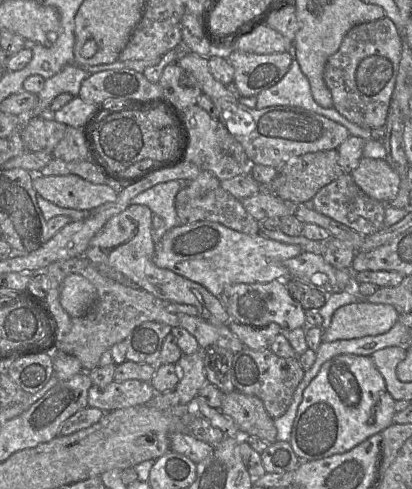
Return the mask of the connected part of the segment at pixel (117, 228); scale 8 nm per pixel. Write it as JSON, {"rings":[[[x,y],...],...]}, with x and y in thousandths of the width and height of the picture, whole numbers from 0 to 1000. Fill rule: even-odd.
{"rings":[[[316,417],[301,431],[267,446],[218,491],[201,524],[223,542],[250,540],[299,560],[342,591],[396,616],[468,624],[481,646],[517,665],[551,665],[561,656],[534,609],[483,579],[425,556],[386,548],[374,538],[376,497],[369,489],[369,431],[352,419]]]}

